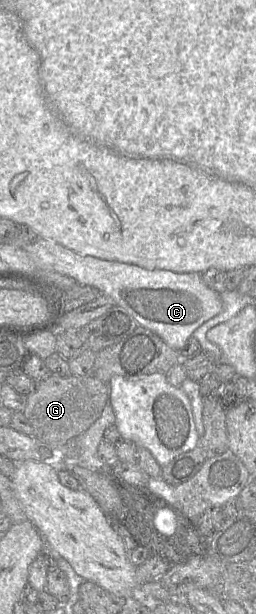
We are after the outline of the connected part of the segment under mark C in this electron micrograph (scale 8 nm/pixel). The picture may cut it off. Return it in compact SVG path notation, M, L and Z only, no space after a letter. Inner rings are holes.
M44 238L21 248L37 268L65 275L79 285L90 286L110 297L115 306L125 309L141 327L152 331L174 350L181 350L198 327L222 311L220 294L204 283L200 273L149 270L133 264L80 255Z

